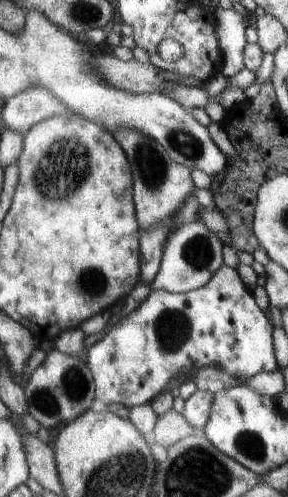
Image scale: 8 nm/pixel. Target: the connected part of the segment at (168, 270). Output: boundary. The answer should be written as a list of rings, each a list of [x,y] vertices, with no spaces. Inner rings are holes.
[[[202,222],[182,224],[178,230],[170,232],[168,236],[170,238],[164,244],[161,266],[155,281],[151,284],[152,289],[160,289],[168,293],[186,293],[202,288],[224,265],[224,244]]]

